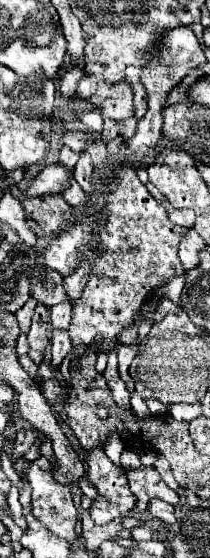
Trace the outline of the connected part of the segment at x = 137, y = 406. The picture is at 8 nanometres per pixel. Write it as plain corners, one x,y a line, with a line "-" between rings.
132,391
132,397
130,397
130,403
132,403
132,411
142,417
142,419
148,419
150,417
150,411
146,407
146,403
140,399
140,395
136,391

